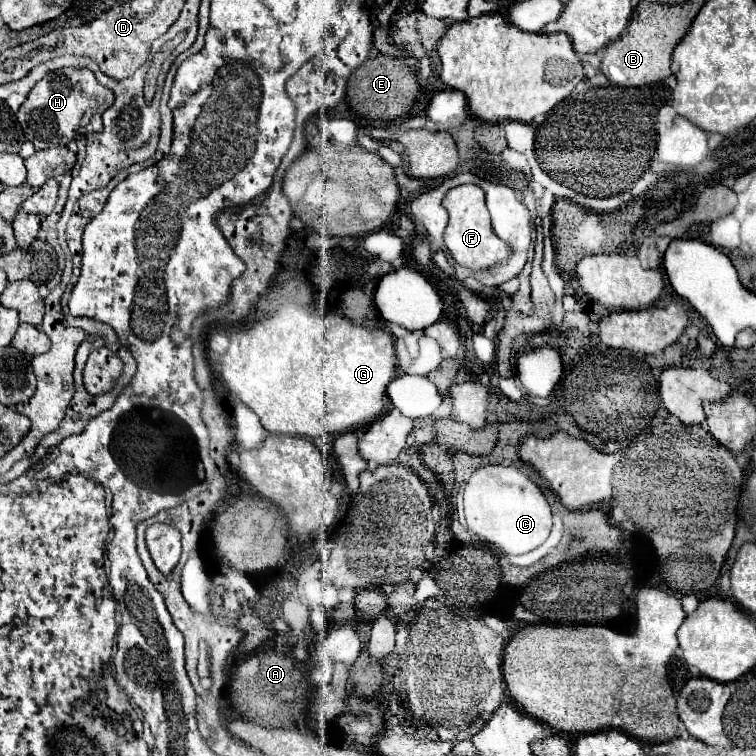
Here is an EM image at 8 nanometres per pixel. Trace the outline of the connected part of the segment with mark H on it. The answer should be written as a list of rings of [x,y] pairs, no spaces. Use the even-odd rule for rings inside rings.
[[[60,69],[48,73],[30,91],[28,99],[18,111],[18,121],[26,139],[36,149],[48,149],[54,145],[68,145],[72,139],[86,133],[102,131],[102,113],[114,103],[110,89],[102,87],[90,69]]]

